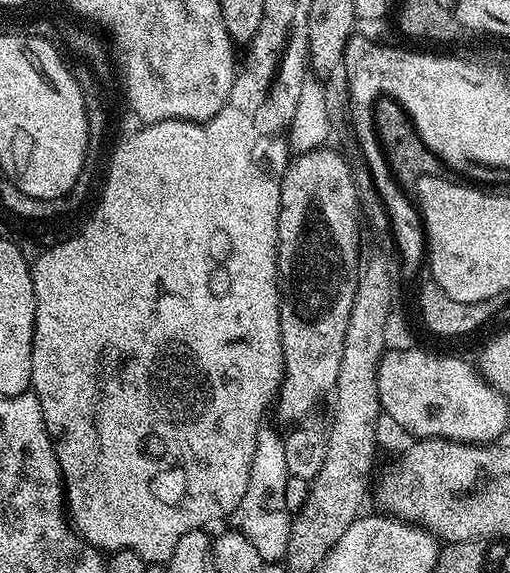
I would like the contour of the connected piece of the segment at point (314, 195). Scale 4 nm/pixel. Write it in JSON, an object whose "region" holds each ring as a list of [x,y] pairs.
{"region":[[[329,148],[298,153],[285,166],[281,180],[281,209],[293,213],[293,219],[327,219],[327,243],[333,245],[335,259],[353,265],[356,262],[356,234],[363,229],[357,186],[350,162],[345,162],[343,154]]]}

